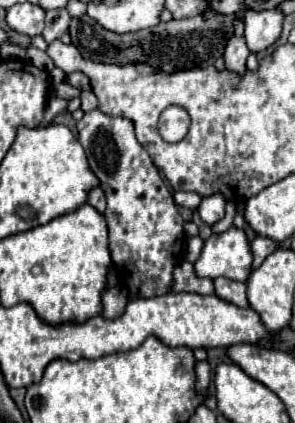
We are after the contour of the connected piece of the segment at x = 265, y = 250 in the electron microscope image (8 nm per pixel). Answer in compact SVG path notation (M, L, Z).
M258 236L254 242L252 242L252 254L254 254L254 264L252 264L252 270L256 270L266 256L270 256L274 250L278 248L278 244L266 236Z

